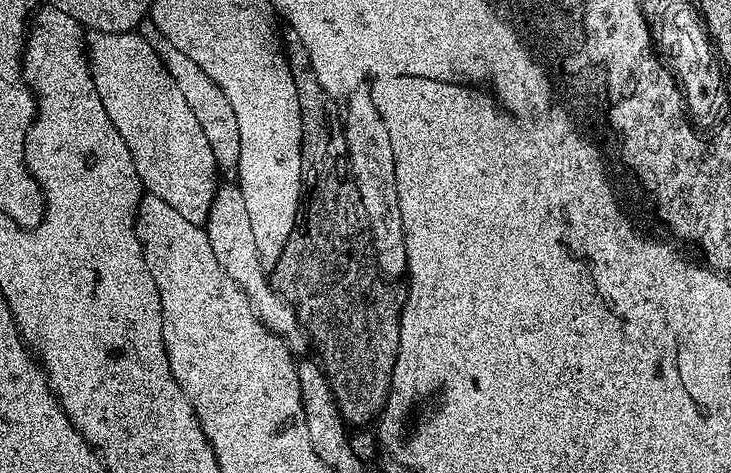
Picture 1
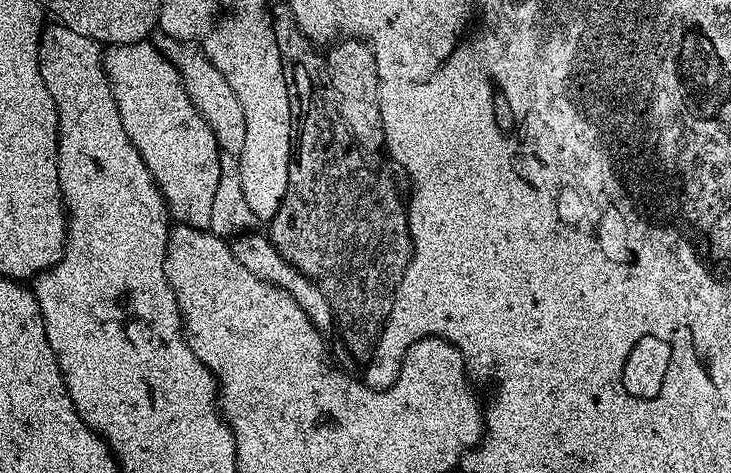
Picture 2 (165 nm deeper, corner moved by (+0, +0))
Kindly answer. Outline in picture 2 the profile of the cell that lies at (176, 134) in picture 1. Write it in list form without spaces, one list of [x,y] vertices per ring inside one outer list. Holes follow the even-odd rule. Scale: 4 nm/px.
[[[151,42],[113,44],[103,53],[103,58],[104,72],[112,83],[112,93],[116,98],[118,112],[122,114],[126,134],[139,150],[163,194],[169,215],[179,224],[207,231],[211,219],[211,205],[215,191],[218,190],[218,179],[221,177],[220,151],[210,126],[204,121],[184,88],[180,71]]]

